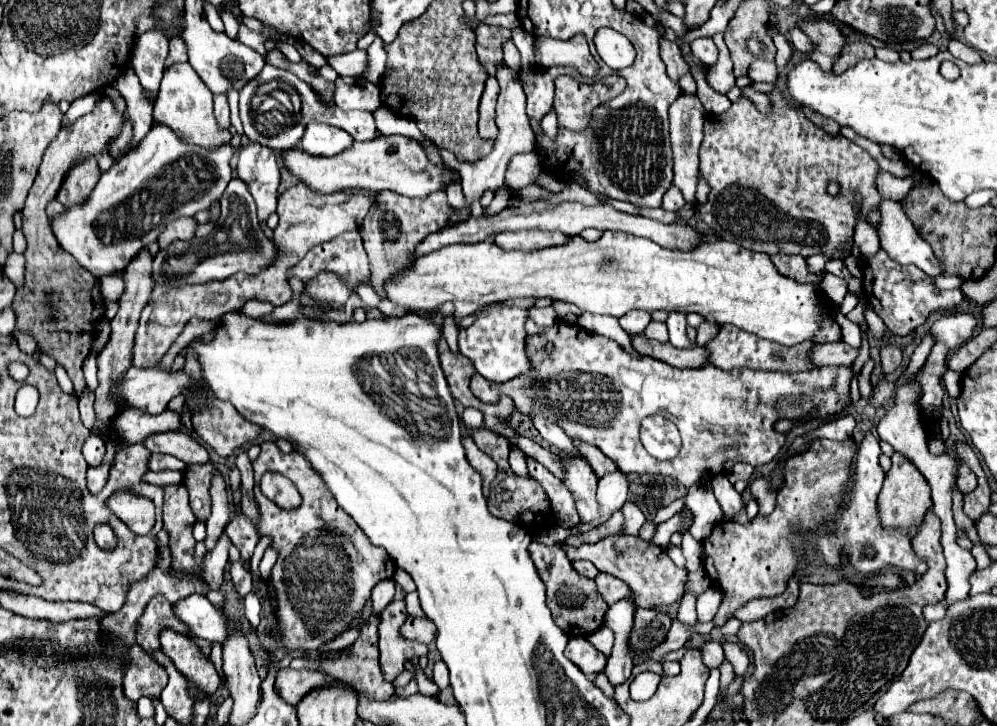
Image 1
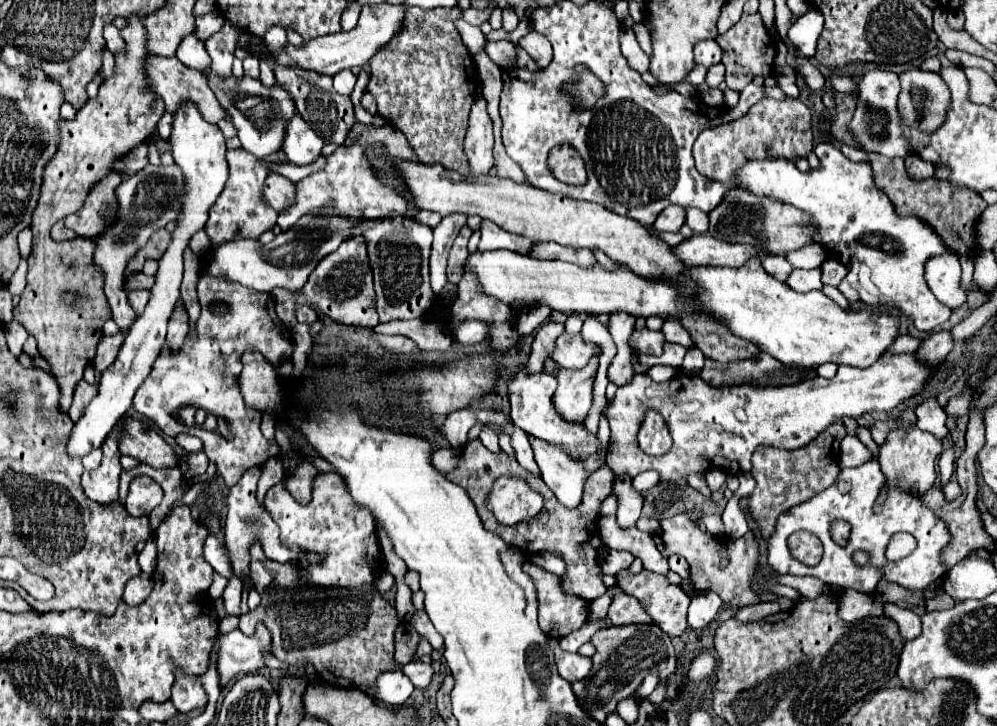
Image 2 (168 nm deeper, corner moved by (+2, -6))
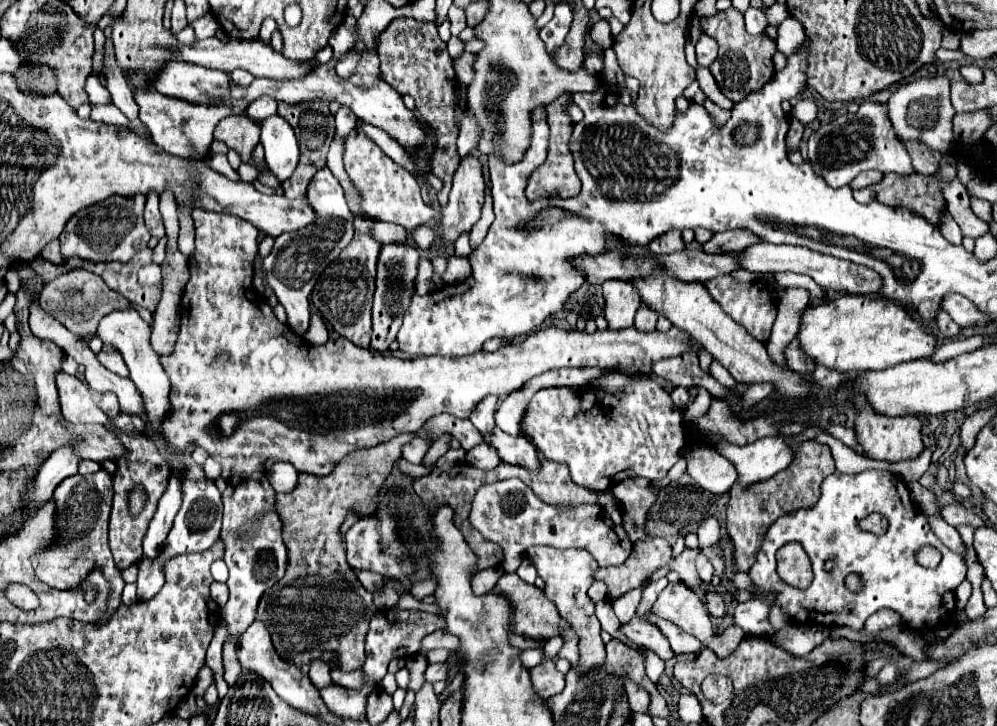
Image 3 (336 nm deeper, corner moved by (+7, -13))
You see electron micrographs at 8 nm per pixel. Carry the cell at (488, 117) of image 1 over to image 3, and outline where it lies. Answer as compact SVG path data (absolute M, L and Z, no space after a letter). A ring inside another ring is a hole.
M465 157L455 173L455 179L453 179L453 189L451 189L451 195L449 195L449 203L447 207L443 209L441 213L441 225L439 225L439 247L445 249L449 243L455 243L459 239L459 235L463 233L469 233L471 227L479 221L481 217L481 207L485 203L485 183L483 183L483 175L481 175L481 163L475 159L475 157Z

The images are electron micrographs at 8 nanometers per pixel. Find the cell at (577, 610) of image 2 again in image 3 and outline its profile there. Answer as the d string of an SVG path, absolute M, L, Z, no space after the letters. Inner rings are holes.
M505 573L497 585L493 587L493 593L497 595L505 595L509 597L509 601L513 601L513 625L511 631L523 637L531 637L537 641L547 641L551 637L555 637L559 631L569 629L569 625L557 617L557 609L555 605L545 597L545 593L541 589L537 589L535 585L529 585L525 581L521 581L521 577L517 577L517 573Z

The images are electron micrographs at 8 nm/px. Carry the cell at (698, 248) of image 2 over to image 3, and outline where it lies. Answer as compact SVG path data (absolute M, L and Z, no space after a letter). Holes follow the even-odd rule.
M755 243L747 247L747 251L737 253L741 257L741 267L753 273L777 273L777 271L793 271L809 275L817 285L823 289L833 289L847 295L869 295L881 289L881 277L863 265L853 265L849 261L841 261L837 257L829 257L823 253L813 253L805 247L791 247L791 245L773 245L773 243Z

